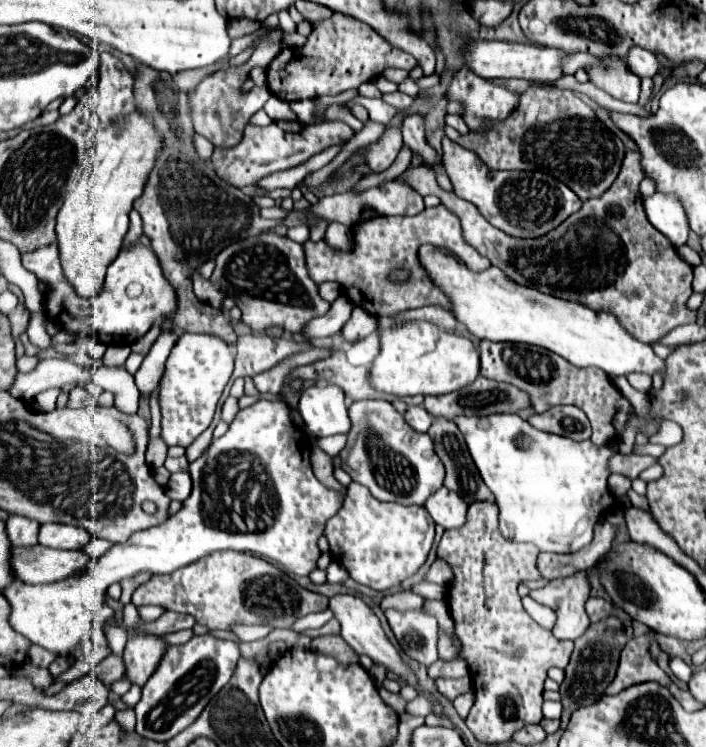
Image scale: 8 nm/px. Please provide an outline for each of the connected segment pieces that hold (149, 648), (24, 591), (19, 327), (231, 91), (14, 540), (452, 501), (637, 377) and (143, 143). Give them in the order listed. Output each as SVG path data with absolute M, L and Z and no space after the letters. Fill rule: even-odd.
M135 636L129 638L123 660L125 660L125 676L137 684L143 686L149 676L155 672L167 644L159 636Z
M259 400L253 406L239 410L229 430L221 438L213 440L203 456L199 456L193 464L189 464L189 474L193 478L193 492L183 502L181 510L175 516L167 518L163 524L155 528L135 532L127 540L127 544L115 544L101 558L91 560L85 570L65 580L53 584L39 584L39 586L23 584L19 580L9 584L3 590L3 596L11 606L9 614L11 628L29 638L33 644L39 644L59 656L65 656L73 652L77 644L89 640L91 622L99 612L99 608L105 604L105 592L109 584L119 582L123 578L131 578L141 570L149 570L151 574L169 574L211 552L227 548L259 554L261 558L275 562L275 566L279 564L283 572L309 576L317 568L317 560L321 556L317 540L325 530L325 522L331 516L335 516L335 512L341 508L341 498L333 494L333 490L327 490L315 478L309 462L309 452L311 452L309 438L291 422L291 408L287 404ZM257 484L259 484L259 496L257 504L253 506L247 500L247 496L253 492L253 488L257 488Z
M17 304L17 308L9 314L9 322L11 322L11 330L13 330L13 338L19 338L21 334L27 332L31 320L31 312L27 310L25 304Z
M263 40L255 46L251 58L247 64L237 66L237 68L221 68L215 74L207 76L193 92L191 96L191 108L193 108L193 124L195 124L195 132L205 136L209 142L213 142L213 146L219 148L231 148L235 146L241 136L243 130L249 122L249 118L263 108L263 104L269 100L269 96L243 96L239 92L239 86L243 84L243 80L249 76L249 70L253 66L265 66L269 64L271 58L275 58L281 52L281 44L279 42L271 42L271 40Z
M11 514L5 522L5 532L11 542L11 546L27 546L27 544L37 544L35 542L35 532L39 528L39 522Z
M445 486L439 488L433 496L429 496L425 508L435 520L435 524L443 528L461 528L467 522L469 504L457 492L447 490Z
M631 372L631 374L627 374L627 380L639 392L649 392L649 388L651 388L651 376L649 374L635 374L635 372Z
M139 112L127 116L123 124L99 126L93 152L75 188L67 194L55 226L63 276L77 296L93 298L101 292L107 266L121 250L121 242L129 230L129 212L133 210L133 202L143 194L159 148L163 148L161 134L153 122Z

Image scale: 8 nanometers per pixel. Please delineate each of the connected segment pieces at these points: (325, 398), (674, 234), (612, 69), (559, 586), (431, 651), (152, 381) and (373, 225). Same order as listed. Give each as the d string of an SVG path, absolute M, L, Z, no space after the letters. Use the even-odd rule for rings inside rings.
M311 386L299 398L299 412L305 428L315 436L347 434L351 420L347 416L345 394L339 386Z
M659 192L653 194L651 198L645 200L645 212L649 222L663 236L667 236L675 248L687 242L689 234L687 216L683 212L683 206L675 200L675 196L659 196Z
M599 56L595 66L585 68L589 80L617 100L635 104L641 94L641 80L627 70L625 62L613 56Z
M575 572L567 578L549 580L545 588L533 590L529 596L541 604L551 606L557 612L557 624L553 634L559 640L577 640L585 634L589 618L585 612L585 602L591 594L591 584L587 572Z
M387 610L385 612L389 626L401 646L401 650L429 666L437 662L437 638L439 638L439 628L437 620L423 610L409 610L409 612L397 612L397 610Z
M173 330L173 332L165 332L157 338L157 342L153 344L151 352L145 356L141 368L137 370L135 374L135 384L139 388L141 394L151 394L161 376L163 376L163 366L165 366L165 360L173 348L173 344L177 342L177 336L181 334L181 330Z
M441 204L435 208L425 208L417 216L377 216L369 222L363 222L355 226L355 238L353 238L353 252L335 252L329 248L323 240L311 242L307 240L303 244L305 250L305 264L311 280L315 284L333 280L339 282L349 300L367 312L371 312L377 320L385 320L395 316L397 312L409 310L409 308L421 308L439 304L443 308L451 308L449 300L435 288L435 284L429 282L423 268L417 260L417 248L421 244L433 244L445 250L451 250L455 256L465 260L465 264L471 266L471 270L483 270L489 268L491 262L483 258L475 248L471 248L463 236L461 236L461 224L459 218ZM393 270L407 270L411 276L409 280L395 282L391 280Z

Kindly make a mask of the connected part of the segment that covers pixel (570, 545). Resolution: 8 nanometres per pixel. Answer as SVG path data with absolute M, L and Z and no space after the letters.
M517 414L493 416L455 416L453 422L461 430L471 458L499 504L499 528L503 536L515 542L533 542L541 552L577 552L593 540L593 526L613 504L613 494L607 488L607 460L613 452L607 446L595 446L591 440L575 442L565 436L547 434L533 428Z

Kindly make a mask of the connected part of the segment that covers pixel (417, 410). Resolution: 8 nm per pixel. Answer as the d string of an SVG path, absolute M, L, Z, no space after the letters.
M409 406L403 416L405 416L405 422L415 432L427 432L427 428L431 426L431 420L433 420L433 416L423 406Z

